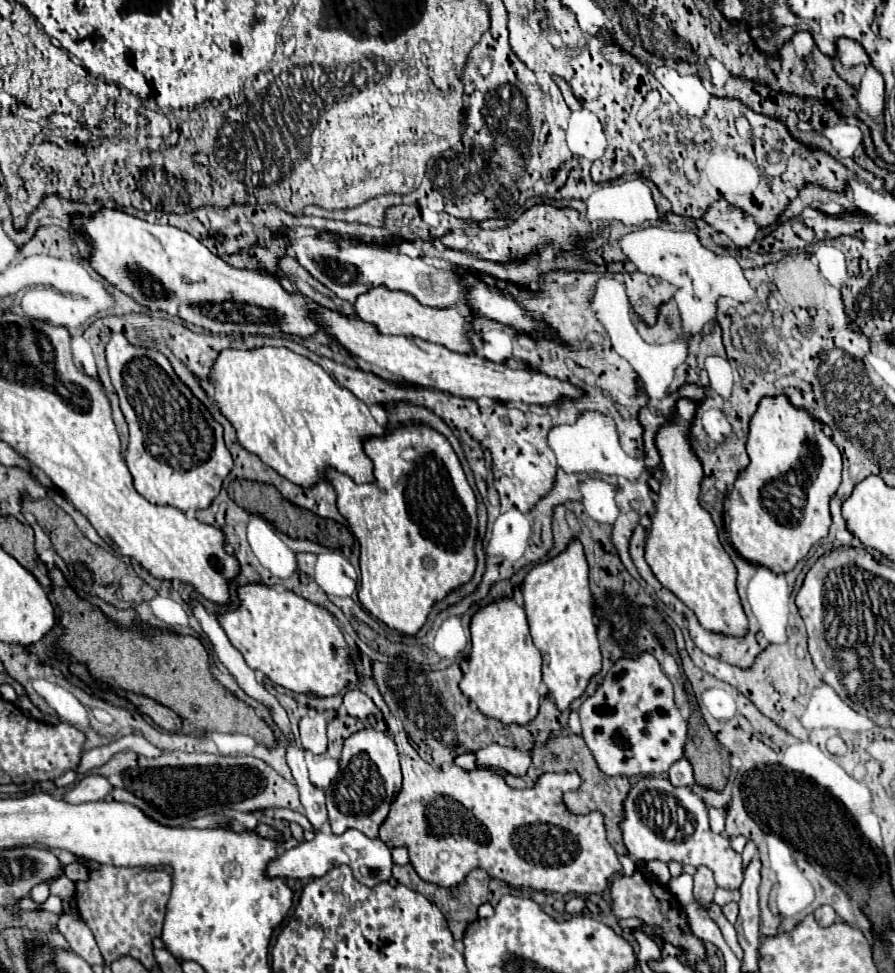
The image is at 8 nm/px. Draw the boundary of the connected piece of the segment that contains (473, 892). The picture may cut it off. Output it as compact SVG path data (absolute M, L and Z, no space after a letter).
M412 864L394 866L392 876L394 876L400 884L404 884L404 886L408 886L408 888L420 892L422 896L426 896L432 904L436 904L436 906L444 912L444 918L448 920L450 932L454 934L454 940L456 940L456 946L458 946L458 948L460 948L464 930L468 928L468 924L472 924L472 922L476 920L478 906L484 904L484 902L488 902L488 892L490 892L490 890L488 890L488 882L490 882L490 876L488 876L484 870L472 870L456 888L452 886L452 888L448 888L448 890L446 890L446 888L440 888L440 886L436 886L436 884L432 884L432 882L420 880L420 876L416 876L416 870L412 868Z

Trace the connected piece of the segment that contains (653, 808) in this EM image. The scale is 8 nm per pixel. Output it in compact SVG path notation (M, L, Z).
M640 776L626 800L620 830L630 858L636 860L676 860L680 864L708 866L714 872L718 886L740 888L742 856L730 848L726 834L716 834L708 824L708 810L690 786L672 786L664 776Z

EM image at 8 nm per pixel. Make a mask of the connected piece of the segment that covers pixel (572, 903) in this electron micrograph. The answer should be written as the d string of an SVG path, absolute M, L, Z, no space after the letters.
M570 896L570 898L566 900L564 912L566 912L566 914L572 914L572 916L580 914L580 912L584 910L584 902L582 902L582 900L584 900L584 898L580 898L580 896Z

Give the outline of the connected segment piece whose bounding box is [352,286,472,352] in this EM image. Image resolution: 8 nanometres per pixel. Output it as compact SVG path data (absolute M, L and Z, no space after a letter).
M384 286L370 288L364 292L364 296L358 296L352 304L356 314L374 324L384 334L400 334L400 336L418 336L422 340L446 346L454 352L470 352L472 344L468 340L468 332L464 330L464 322L468 322L468 312L458 308L428 308L420 304L414 296L408 296L408 292L392 292Z

